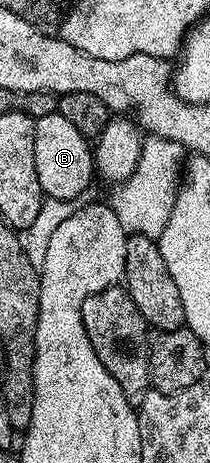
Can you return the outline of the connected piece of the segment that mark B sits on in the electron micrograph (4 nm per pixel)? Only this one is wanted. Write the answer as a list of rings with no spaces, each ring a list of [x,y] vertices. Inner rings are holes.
[[[61,114],[44,115],[35,120],[35,173],[39,173],[42,196],[51,199],[80,200],[89,182],[95,179],[90,140]]]

